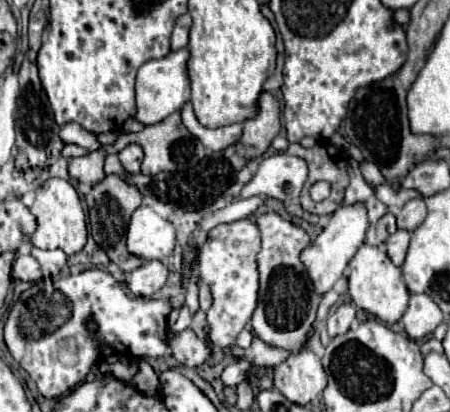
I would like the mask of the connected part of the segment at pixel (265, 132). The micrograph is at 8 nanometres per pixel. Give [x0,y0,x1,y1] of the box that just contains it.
[239,92,281,160]

